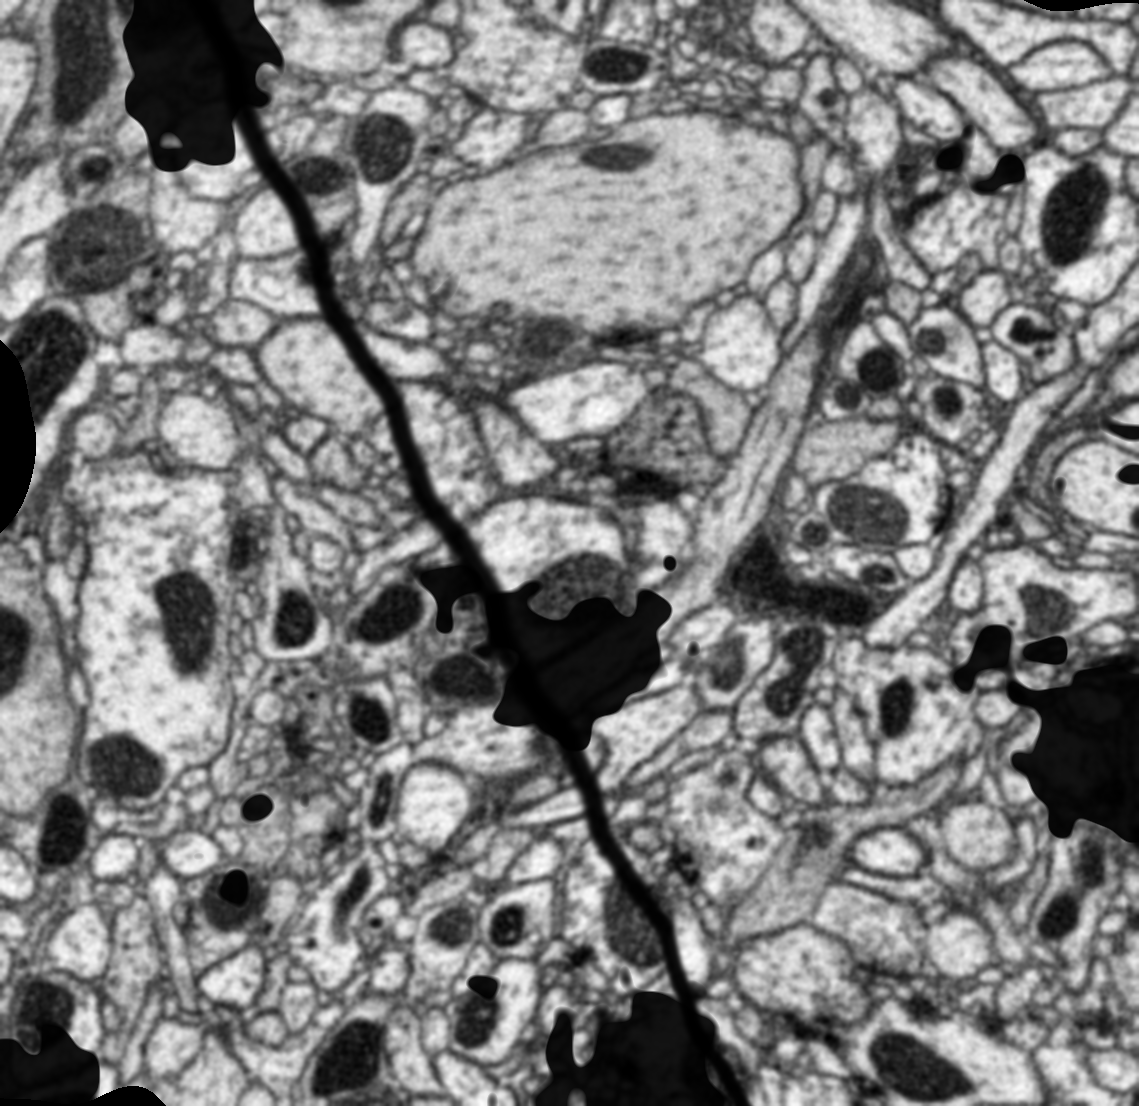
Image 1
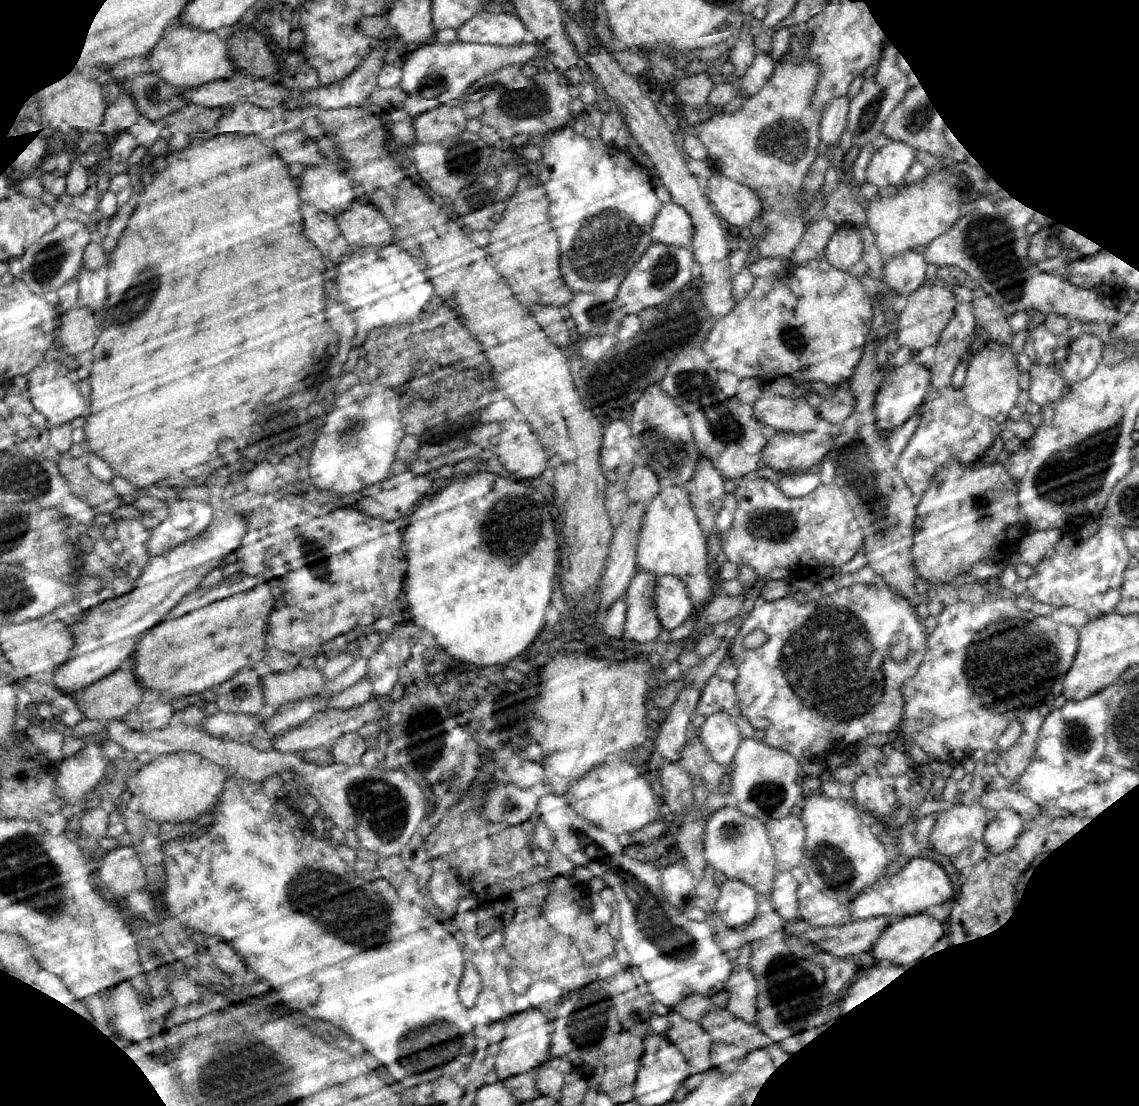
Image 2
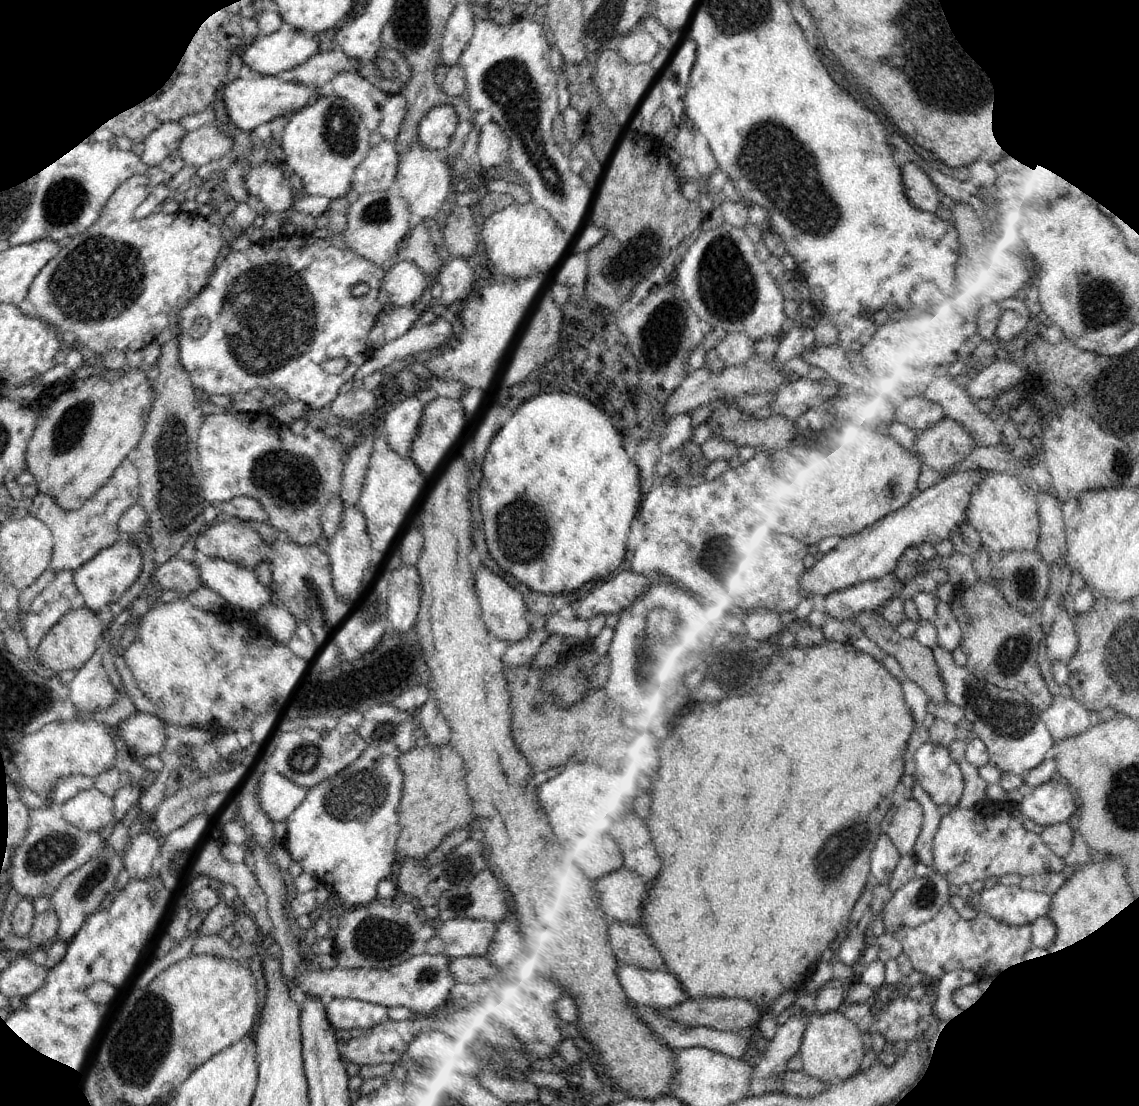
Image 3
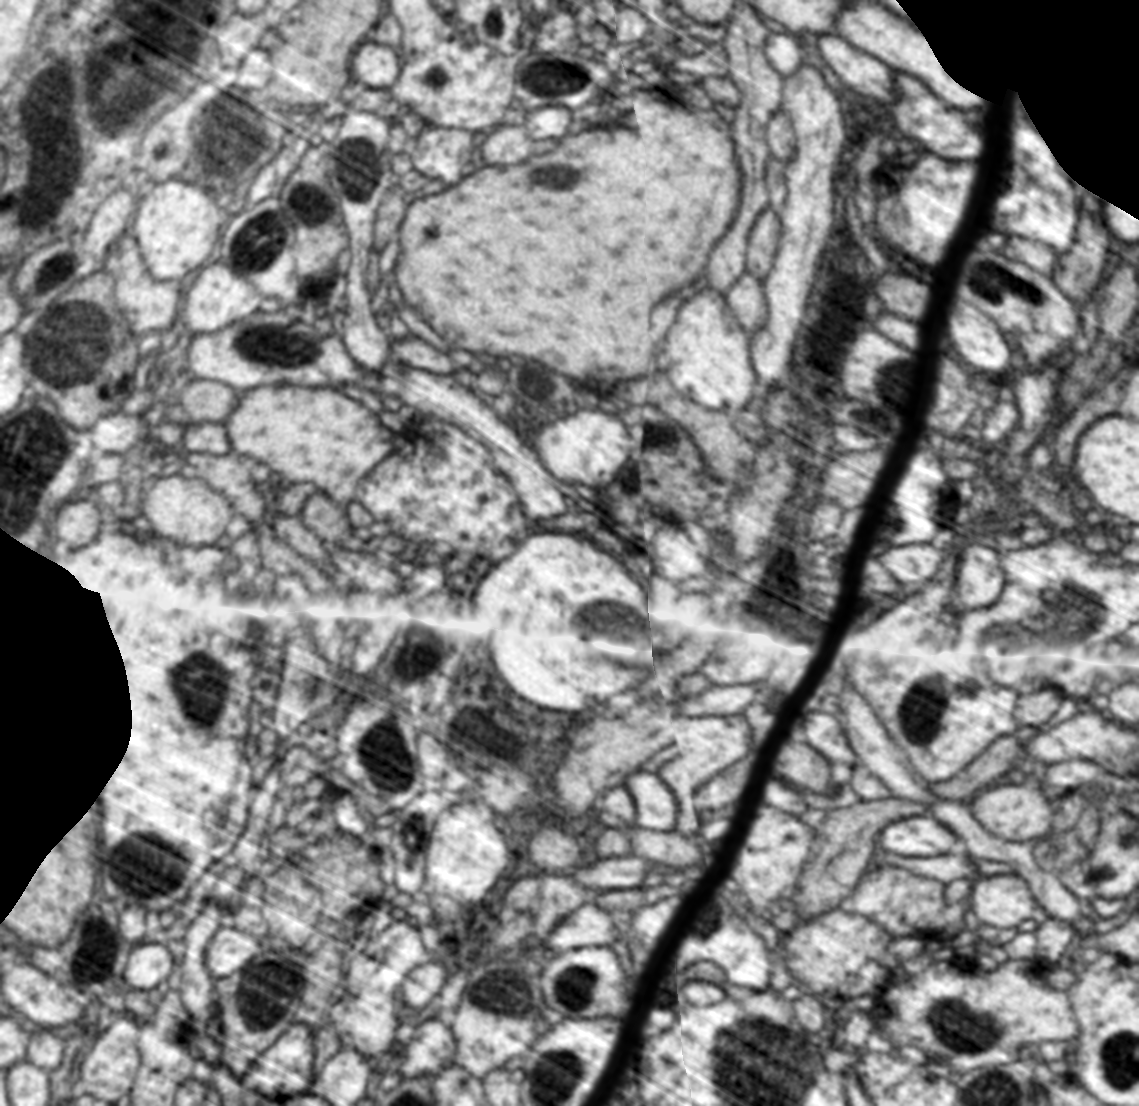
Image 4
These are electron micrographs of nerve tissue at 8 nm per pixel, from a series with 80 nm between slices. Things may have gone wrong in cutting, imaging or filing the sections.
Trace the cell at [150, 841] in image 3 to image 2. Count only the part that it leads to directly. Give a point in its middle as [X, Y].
[835, 116]

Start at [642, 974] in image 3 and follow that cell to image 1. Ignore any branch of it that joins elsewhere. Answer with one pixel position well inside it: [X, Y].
[839, 175]

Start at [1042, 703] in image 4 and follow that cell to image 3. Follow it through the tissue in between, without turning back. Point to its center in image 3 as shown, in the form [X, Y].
[142, 734]

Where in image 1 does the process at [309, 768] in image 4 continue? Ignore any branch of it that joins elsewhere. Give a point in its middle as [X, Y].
[269, 706]

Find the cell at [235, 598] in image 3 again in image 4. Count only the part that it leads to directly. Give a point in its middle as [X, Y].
[827, 738]

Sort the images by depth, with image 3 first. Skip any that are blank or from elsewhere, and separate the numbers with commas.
3, 2, 1, 4

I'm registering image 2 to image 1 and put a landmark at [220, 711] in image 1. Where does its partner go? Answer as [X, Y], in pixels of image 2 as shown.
[422, 927]

